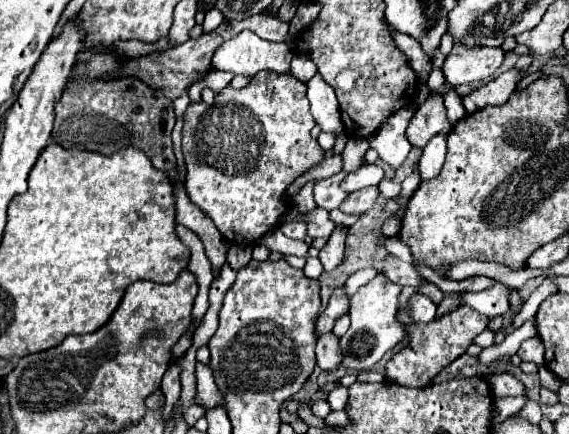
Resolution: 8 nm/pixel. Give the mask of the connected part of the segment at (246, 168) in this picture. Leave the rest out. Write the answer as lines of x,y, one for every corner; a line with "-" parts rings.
259,72
257,76
251,78
249,86
241,88
241,90
235,90
231,86
223,88
219,94
215,94
215,102
209,106
205,102
197,102
197,104
189,104
185,114
183,114
183,138
181,138
181,146
183,146
183,156
185,156
185,164
187,164
187,182
185,182
185,190
187,190
187,196
193,204
197,204
203,214
207,214
213,224
217,226
217,230
223,234
225,240
229,242
249,242
249,244
255,244
257,240
263,238
263,234
267,234
269,230
273,230
281,216
285,214
287,206
285,206
285,188
297,178
301,176
305,170
309,170
313,164
321,162
323,160
323,150
321,146
317,144
317,140
311,138
311,130
315,126
315,120
311,118
309,114
309,100
307,100
307,86
303,82
299,82
293,74
277,74
277,72

